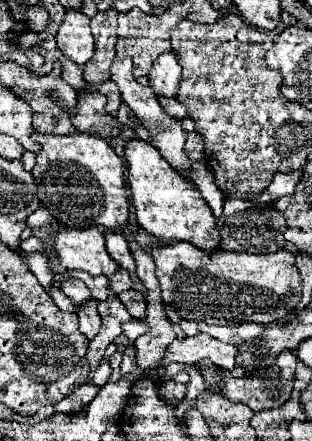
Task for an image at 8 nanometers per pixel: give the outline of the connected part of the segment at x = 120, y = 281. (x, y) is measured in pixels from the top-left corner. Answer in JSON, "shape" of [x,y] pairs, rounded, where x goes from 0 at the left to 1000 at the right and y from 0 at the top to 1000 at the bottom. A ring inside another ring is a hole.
{"shape":[[[375,612],[362,626],[349,626],[343,653],[349,653],[356,662],[369,662],[369,667],[388,667],[388,662],[413,658],[413,653],[420,653],[420,630],[413,630],[413,621],[401,621],[401,612]]]}

